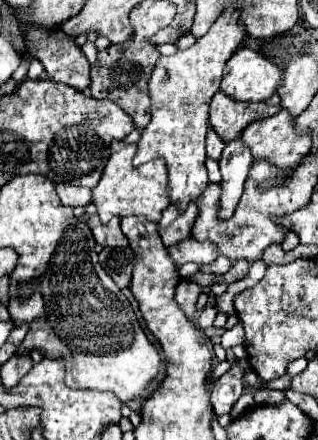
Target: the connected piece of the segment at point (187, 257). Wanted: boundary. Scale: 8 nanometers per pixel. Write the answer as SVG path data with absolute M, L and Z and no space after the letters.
M186 238L184 242L180 242L178 246L170 246L168 248L170 256L174 262L178 262L178 266L186 264L186 262L196 262L196 264L212 264L218 256L218 248L216 244L204 240L198 242L196 238Z

